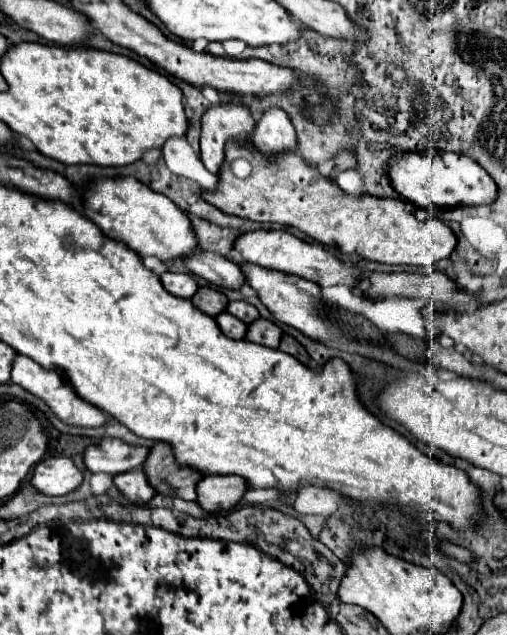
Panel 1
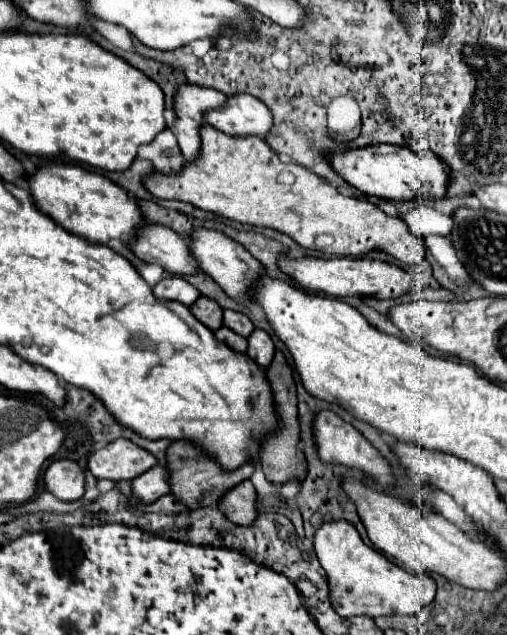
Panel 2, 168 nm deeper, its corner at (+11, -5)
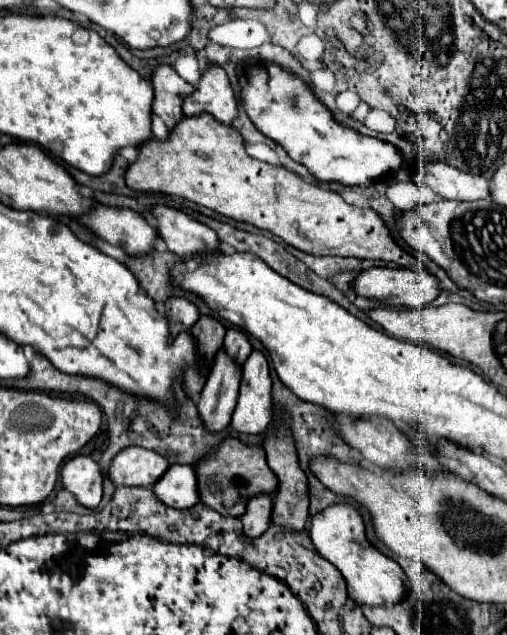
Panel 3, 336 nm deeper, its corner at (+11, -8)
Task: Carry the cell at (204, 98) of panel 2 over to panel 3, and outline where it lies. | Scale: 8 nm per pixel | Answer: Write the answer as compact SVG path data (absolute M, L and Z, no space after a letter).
M162 63L152 69L150 77L152 89L154 89L154 101L152 111L166 123L168 129L172 129L178 119L182 117L182 99L194 91L194 85L186 83L170 65Z

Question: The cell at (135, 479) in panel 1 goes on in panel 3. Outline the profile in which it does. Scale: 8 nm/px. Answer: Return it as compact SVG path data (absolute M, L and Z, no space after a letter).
M172 465L154 485L154 493L174 509L190 509L196 505L200 493L196 493L196 473L192 473L192 465Z

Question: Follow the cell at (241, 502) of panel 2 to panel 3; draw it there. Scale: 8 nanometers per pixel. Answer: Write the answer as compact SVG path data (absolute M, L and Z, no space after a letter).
M258 495L254 499L250 499L246 513L240 517L242 525L244 525L244 533L248 537L260 537L272 523L272 503L274 499L270 495Z

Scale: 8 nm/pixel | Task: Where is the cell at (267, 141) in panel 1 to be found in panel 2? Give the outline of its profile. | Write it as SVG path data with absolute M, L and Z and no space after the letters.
M238 94L228 98L224 108L206 114L206 122L228 136L260 136L266 138L272 130L272 112L254 96Z

